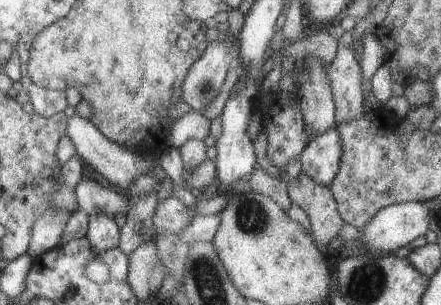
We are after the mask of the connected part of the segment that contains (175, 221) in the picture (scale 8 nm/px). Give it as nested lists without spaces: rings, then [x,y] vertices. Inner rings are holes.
[[[174,195],[164,200],[157,200],[152,210],[152,224],[156,229],[178,232],[182,230],[182,226],[186,228],[190,220],[187,207]]]

